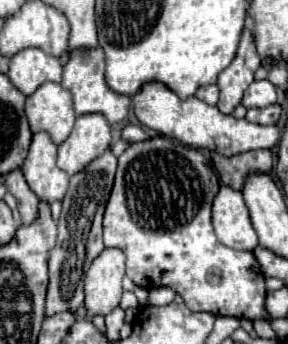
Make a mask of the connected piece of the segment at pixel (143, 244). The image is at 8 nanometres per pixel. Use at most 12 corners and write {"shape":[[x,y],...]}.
{"shape":[[205,151],[119,157],[105,247],[191,311],[271,319],[251,251],[219,243]]}

